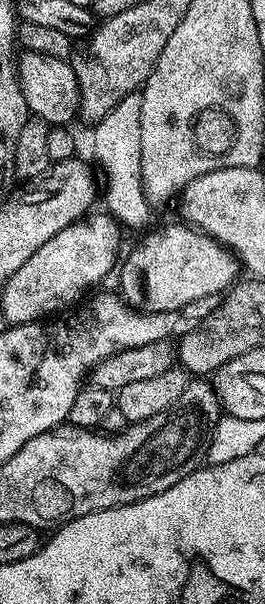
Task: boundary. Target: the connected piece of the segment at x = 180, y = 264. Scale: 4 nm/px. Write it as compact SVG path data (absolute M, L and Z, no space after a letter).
M184 222L179 223L172 224L161 232L150 233L128 257L127 255L123 257L118 268L118 273L120 272L118 292L132 307L145 312L179 313L180 308L196 298L203 298L208 294L221 295L237 279L237 257L224 244L195 226L189 226Z

